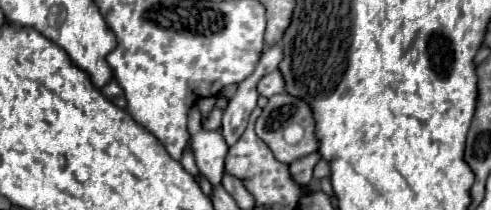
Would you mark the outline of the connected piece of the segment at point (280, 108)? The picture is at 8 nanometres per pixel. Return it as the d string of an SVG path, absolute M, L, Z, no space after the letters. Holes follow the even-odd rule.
M283 92L283 94L275 94L275 96L269 98L267 106L263 108L261 116L259 116L257 122L255 122L255 134L271 148L273 156L275 156L279 162L283 162L283 164L293 164L295 160L305 158L307 154L317 152L317 148L319 148L317 138L315 138L315 120L313 120L311 108L309 108L303 100L293 98L293 96L285 94L285 92ZM295 122L303 126L305 136L303 136L303 140L301 140L299 144L293 144L293 146L291 146L291 144L287 144L287 142L283 140L283 130L285 130L289 124L295 124Z

